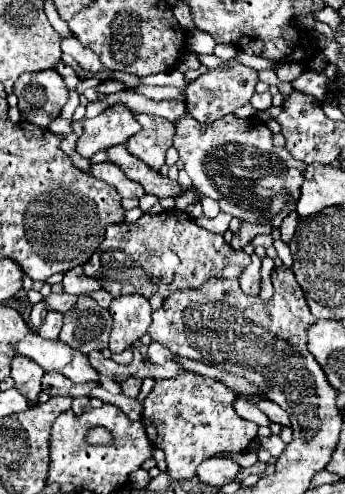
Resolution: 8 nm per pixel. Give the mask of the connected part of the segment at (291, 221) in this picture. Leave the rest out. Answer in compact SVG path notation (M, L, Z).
M296 211L291 212L282 222L279 230L281 232L281 237L283 241L289 245L290 241L293 239L296 231L296 226L298 226L298 214Z

